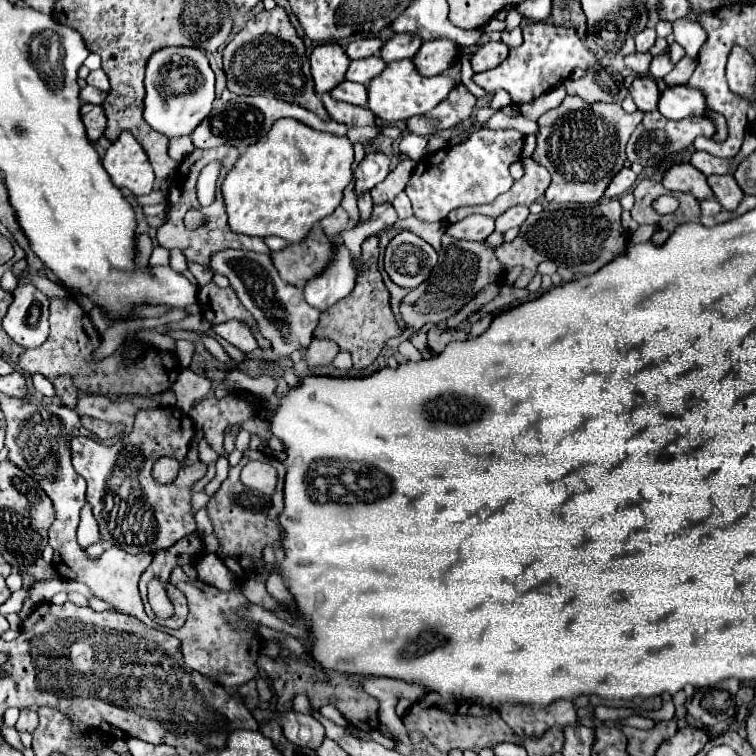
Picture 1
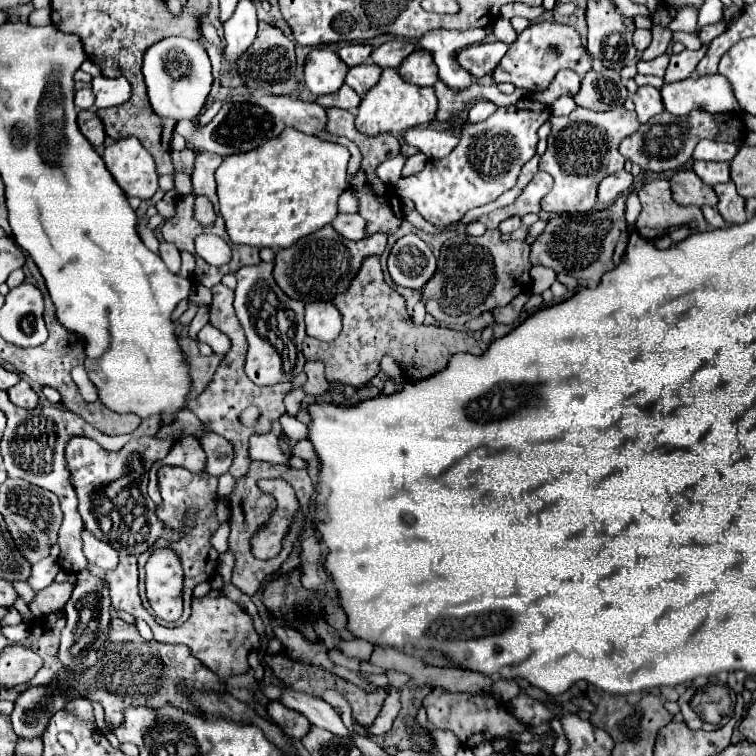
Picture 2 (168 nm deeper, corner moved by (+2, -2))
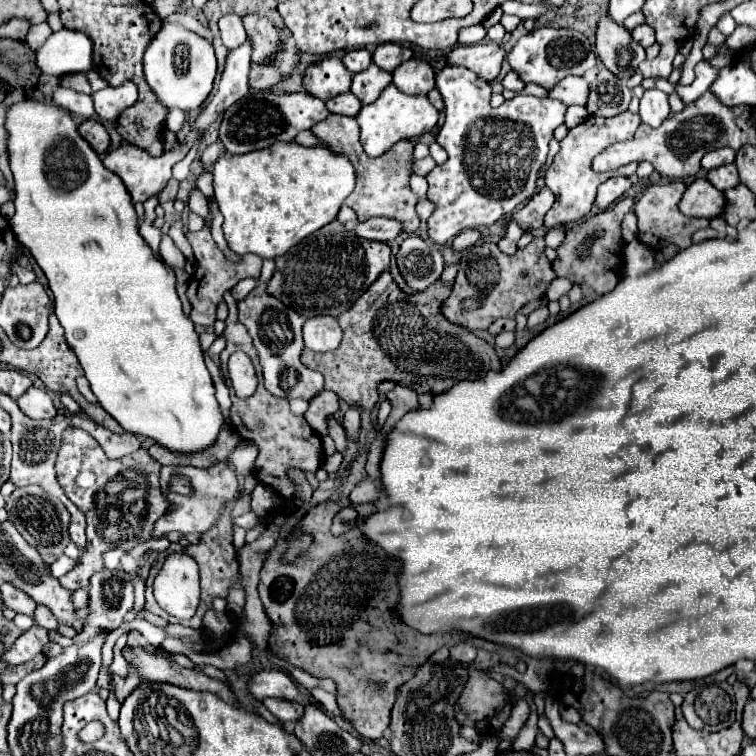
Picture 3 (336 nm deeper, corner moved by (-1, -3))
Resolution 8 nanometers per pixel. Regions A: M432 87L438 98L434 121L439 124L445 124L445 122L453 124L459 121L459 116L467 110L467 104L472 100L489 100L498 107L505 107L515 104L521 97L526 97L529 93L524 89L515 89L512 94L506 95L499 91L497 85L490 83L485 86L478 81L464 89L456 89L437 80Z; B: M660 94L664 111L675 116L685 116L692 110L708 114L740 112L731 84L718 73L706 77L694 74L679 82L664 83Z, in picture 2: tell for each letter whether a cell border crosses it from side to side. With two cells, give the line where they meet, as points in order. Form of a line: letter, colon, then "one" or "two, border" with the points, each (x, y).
A: one
B: one

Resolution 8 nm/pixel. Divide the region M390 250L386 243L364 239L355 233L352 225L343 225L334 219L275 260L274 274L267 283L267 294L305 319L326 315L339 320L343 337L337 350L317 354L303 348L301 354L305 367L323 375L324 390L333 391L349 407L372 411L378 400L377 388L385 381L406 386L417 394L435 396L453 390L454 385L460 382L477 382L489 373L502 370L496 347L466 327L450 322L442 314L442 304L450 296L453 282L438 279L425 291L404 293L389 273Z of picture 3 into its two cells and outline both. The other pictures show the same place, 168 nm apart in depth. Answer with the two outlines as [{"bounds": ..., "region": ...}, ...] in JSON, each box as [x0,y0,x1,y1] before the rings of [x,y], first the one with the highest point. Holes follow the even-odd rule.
[{"bounds":[267,219,391,319],"region":[[[334,219],[300,241],[284,255],[276,258],[274,274],[267,283],[267,294],[278,299],[279,302],[286,305],[286,308],[295,310],[305,319],[323,315],[337,318],[341,313],[350,310],[356,300],[382,273],[389,271],[390,250],[391,248],[386,243],[364,239],[355,233],[352,225],[343,225]]]},{"bounds":[302,271,503,411],"region":[[[385,271],[356,300],[350,310],[337,317],[343,332],[338,349],[329,354],[317,354],[303,348],[302,364],[323,375],[324,390],[333,391],[349,407],[358,407],[366,411],[372,411],[376,407],[377,388],[385,381],[396,383],[397,386],[406,386],[417,394],[435,396],[453,390],[454,385],[460,382],[477,382],[489,373],[499,372],[503,365],[499,363],[496,347],[492,347],[466,327],[450,322],[442,314],[442,304],[450,296],[452,287],[452,281],[446,283],[438,279],[425,291],[406,294],[396,284],[391,273]]]}]

